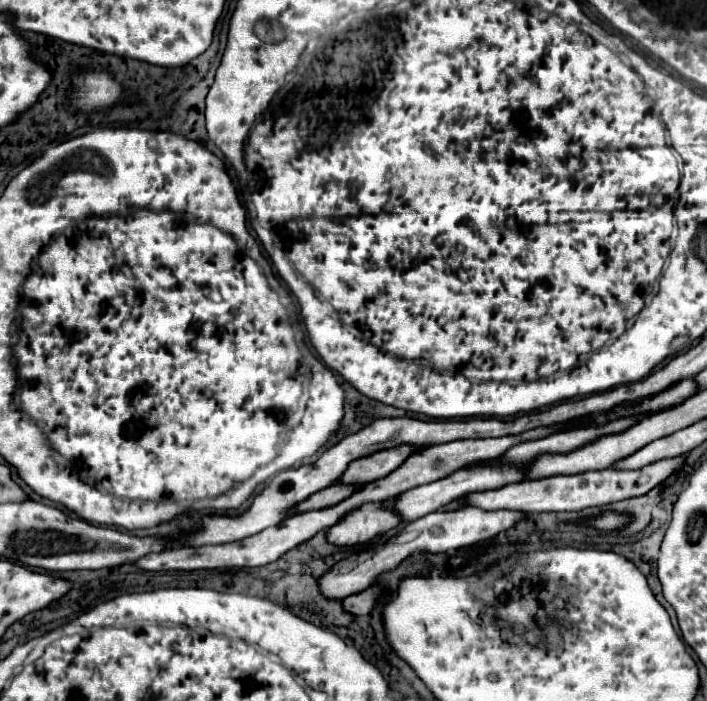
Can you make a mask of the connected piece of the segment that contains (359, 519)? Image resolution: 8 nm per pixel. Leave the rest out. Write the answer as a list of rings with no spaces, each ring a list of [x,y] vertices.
[[[387,499],[385,503],[377,505],[365,505],[359,507],[357,511],[349,513],[343,523],[331,527],[327,531],[327,539],[335,545],[357,545],[373,539],[377,533],[385,529],[393,529],[401,523],[401,519],[391,513],[391,503],[393,499]]]

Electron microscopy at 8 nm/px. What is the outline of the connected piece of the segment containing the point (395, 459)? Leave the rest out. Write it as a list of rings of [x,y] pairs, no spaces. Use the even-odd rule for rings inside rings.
[[[397,445],[397,447],[389,447],[389,449],[377,451],[373,455],[361,457],[361,459],[355,459],[353,463],[349,463],[349,467],[339,477],[337,483],[367,485],[375,479],[381,479],[381,477],[393,473],[397,467],[401,467],[405,463],[407,457],[411,457],[413,453],[417,453],[421,449],[423,447],[417,447],[417,445]]]

